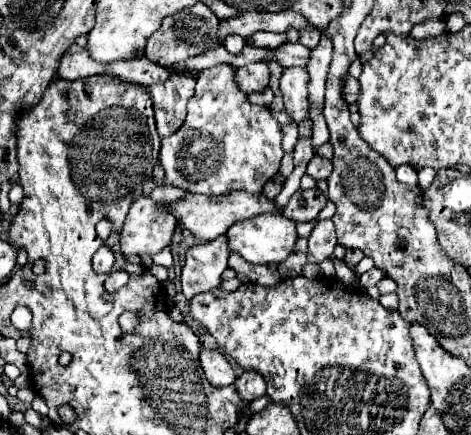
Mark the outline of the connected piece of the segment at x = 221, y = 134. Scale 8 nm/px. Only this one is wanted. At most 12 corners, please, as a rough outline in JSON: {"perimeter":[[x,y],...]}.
{"perimeter":[[234,66],[198,76],[182,128],[162,138],[166,182],[262,192],[282,126]]}

